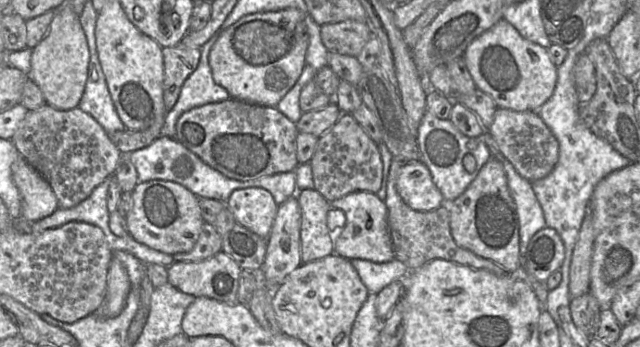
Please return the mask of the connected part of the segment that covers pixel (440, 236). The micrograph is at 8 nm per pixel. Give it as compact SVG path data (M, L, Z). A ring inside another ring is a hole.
M392 159L384 201L387 207L387 220L395 258L403 262L410 271L416 270L434 259L444 259L473 269L489 271L497 276L508 276L509 273L500 265L479 257L455 243L451 235L450 212L447 204L432 211L416 211L403 201L397 192L396 182L399 170L405 163Z

